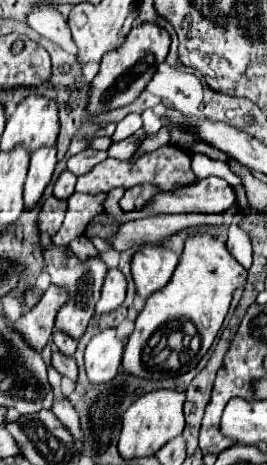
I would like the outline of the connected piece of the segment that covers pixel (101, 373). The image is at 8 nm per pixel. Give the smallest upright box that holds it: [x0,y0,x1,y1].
[86,329,122,385]

